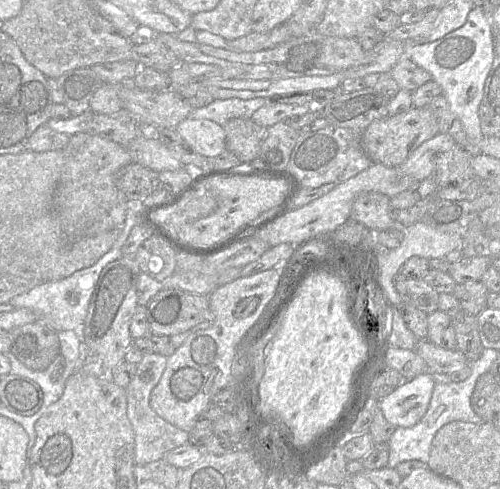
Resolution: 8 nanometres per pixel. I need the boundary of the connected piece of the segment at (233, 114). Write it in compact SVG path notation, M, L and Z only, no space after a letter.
M239 98L214 99L206 106L193 109L188 118L208 119L221 126L233 118L251 118L252 114L267 104L268 99L253 98L243 100Z

